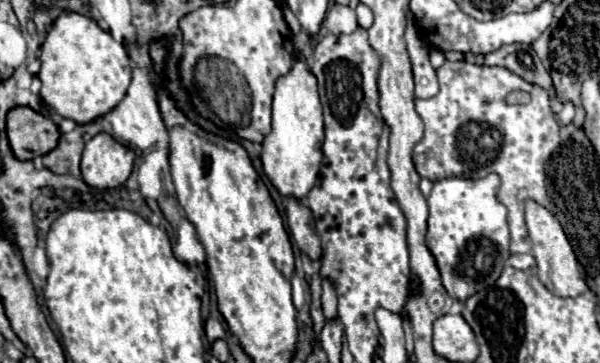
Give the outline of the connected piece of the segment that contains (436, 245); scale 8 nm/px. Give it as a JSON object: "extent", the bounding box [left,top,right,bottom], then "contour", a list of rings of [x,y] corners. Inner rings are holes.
{"extent":[426,174,510,302],"contour":[[[496,174],[484,180],[444,178],[434,184],[428,196],[428,232],[426,244],[436,260],[446,292],[464,302],[468,296],[492,286],[506,260],[510,258],[510,232],[506,208],[496,200],[500,178]]]}

